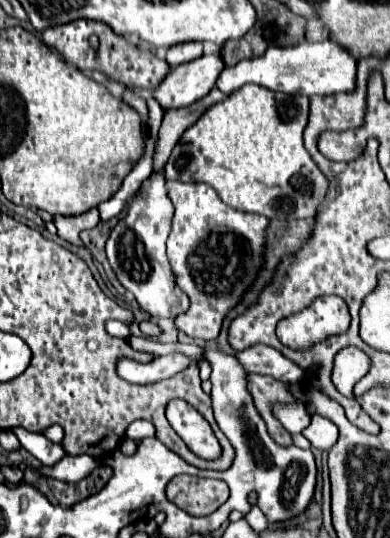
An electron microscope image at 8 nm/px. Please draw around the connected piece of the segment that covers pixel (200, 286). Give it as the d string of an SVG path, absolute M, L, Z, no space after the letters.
M167 182L167 192L175 206L167 254L177 286L191 300L189 310L177 316L175 324L191 338L215 340L227 312L241 302L263 268L269 218L227 206L205 182Z

